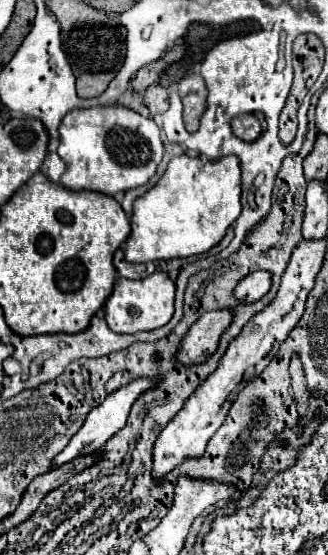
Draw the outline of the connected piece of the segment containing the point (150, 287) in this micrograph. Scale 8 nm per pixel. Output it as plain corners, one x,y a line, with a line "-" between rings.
154,272
142,280
118,278
114,284
114,292
104,304
104,312
110,330
118,334
136,334
142,330
160,328
168,324
174,314
174,282
166,272

